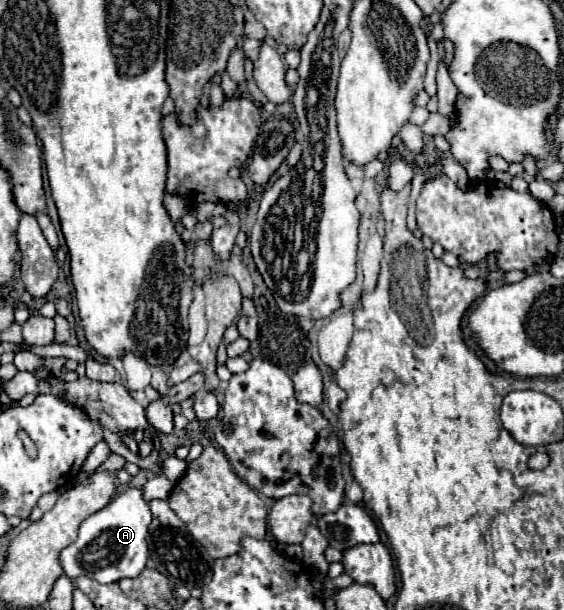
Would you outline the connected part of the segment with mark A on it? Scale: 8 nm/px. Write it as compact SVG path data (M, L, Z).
M128 488L126 492L118 494L106 508L102 508L100 512L92 514L86 522L82 522L78 540L60 552L66 576L74 580L86 574L98 580L100 584L140 576L148 562L146 534L152 518L154 516L150 512L150 502L144 498L142 488Z

